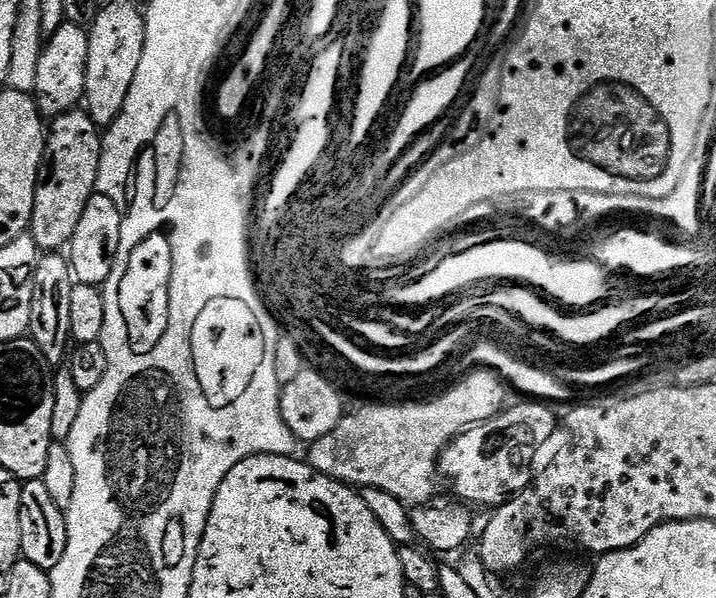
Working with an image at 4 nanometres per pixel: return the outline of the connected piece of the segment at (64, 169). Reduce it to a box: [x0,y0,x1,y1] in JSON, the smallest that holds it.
[30,110,101,253]

